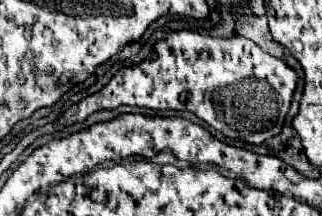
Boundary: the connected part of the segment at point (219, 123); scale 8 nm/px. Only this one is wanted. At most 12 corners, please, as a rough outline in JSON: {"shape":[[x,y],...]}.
{"shape":[[168,31],[64,119],[190,111],[278,135],[296,71],[246,37]]}

